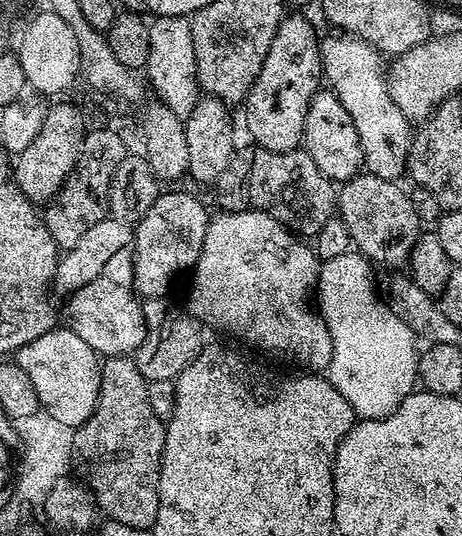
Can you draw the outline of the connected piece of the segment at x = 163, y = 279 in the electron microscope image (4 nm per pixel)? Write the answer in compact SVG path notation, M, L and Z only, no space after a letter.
M175 190L172 194L160 193L158 200L153 204L153 208L149 208L149 212L145 212L145 216L134 227L135 277L133 279L133 289L140 299L165 297L170 292L175 277L182 270L190 271L194 267L203 247L208 221L209 213L207 214L201 199L194 198L193 195L186 194L183 190Z

